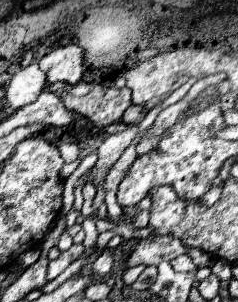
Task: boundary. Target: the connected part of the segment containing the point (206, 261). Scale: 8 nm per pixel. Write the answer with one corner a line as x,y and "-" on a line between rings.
191,249
191,255
189,255
193,261
195,261
195,265
198,268
209,267
212,268
216,263
216,258
209,253
205,253
205,251
201,251
201,249

